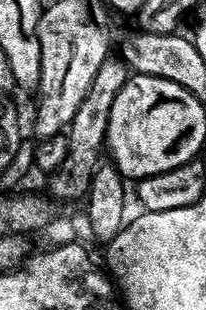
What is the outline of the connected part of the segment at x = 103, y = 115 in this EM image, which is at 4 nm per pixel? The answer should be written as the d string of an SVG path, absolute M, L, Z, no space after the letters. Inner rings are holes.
M107 58L102 62L102 66L99 67L97 74L94 75L93 82L90 84L90 90L86 91L81 106L78 107L73 120L68 124L66 135L69 145L66 158L47 177L48 189L46 189L46 192L53 201L83 201L91 188L91 180L94 178L96 169L102 163L100 152L102 156L106 148L106 130L110 122L110 106L114 106L114 98L118 98L118 90L122 90L122 86L128 81L130 75L130 69L123 59L115 59Z

